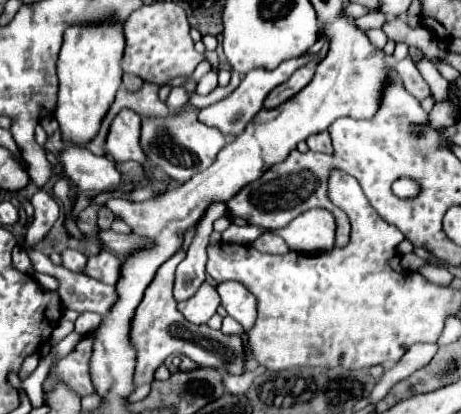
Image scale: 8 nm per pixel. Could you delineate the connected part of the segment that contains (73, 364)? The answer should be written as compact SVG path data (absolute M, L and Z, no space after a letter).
M85 334L79 342L77 348L73 348L73 352L69 352L69 356L65 356L63 360L57 362L57 366L53 368L53 374L45 380L43 390L49 392L53 390L57 384L67 384L67 388L75 394L79 394L79 398L95 394L95 386L91 382L91 374L89 374L89 358L91 358L91 350L93 350L93 334Z

